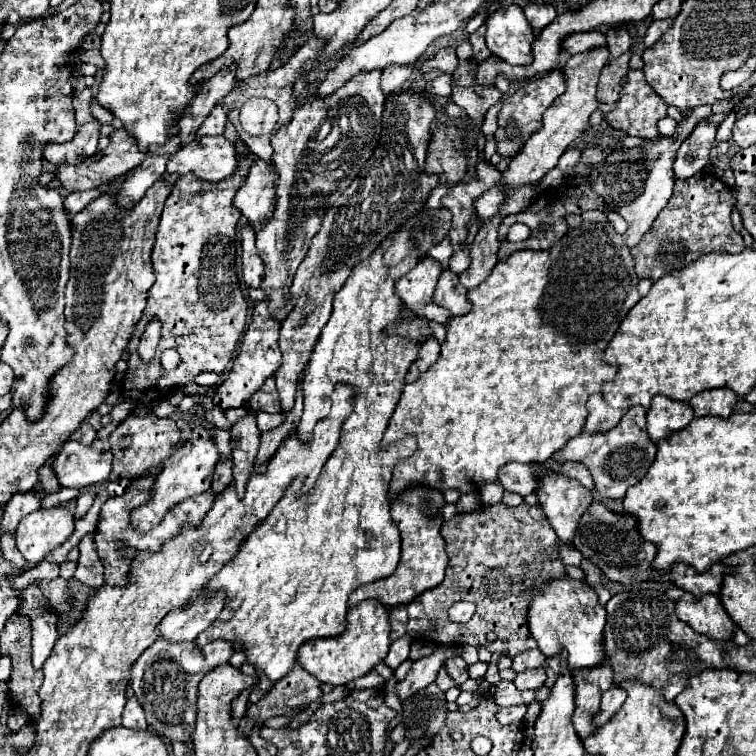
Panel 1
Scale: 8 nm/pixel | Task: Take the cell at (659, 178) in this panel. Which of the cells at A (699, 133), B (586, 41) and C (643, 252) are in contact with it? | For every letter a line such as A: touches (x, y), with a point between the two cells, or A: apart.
A: touches (677, 151)
B: apart
C: touches (656, 216)

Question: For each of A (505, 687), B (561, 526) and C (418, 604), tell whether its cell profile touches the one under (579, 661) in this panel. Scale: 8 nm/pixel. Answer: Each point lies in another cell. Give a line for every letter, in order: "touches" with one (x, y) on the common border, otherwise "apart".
A: apart
B: apart
C: touches (529, 606)

